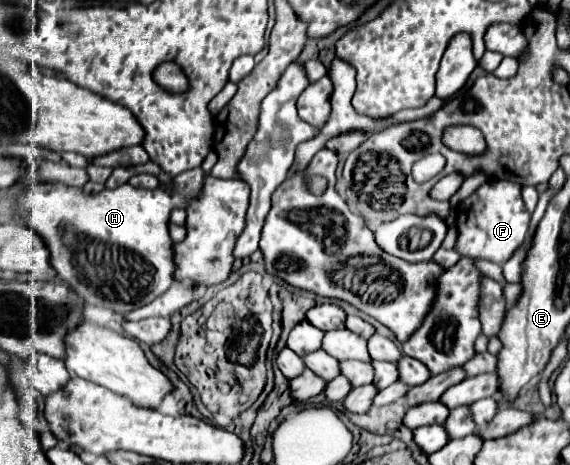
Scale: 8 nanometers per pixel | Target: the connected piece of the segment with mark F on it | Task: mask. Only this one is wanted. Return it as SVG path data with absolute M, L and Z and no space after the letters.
M488 180L478 188L476 194L464 200L462 216L458 216L458 242L456 250L468 258L486 258L496 264L504 264L524 242L528 236L530 214L526 212L520 186L510 180Z

